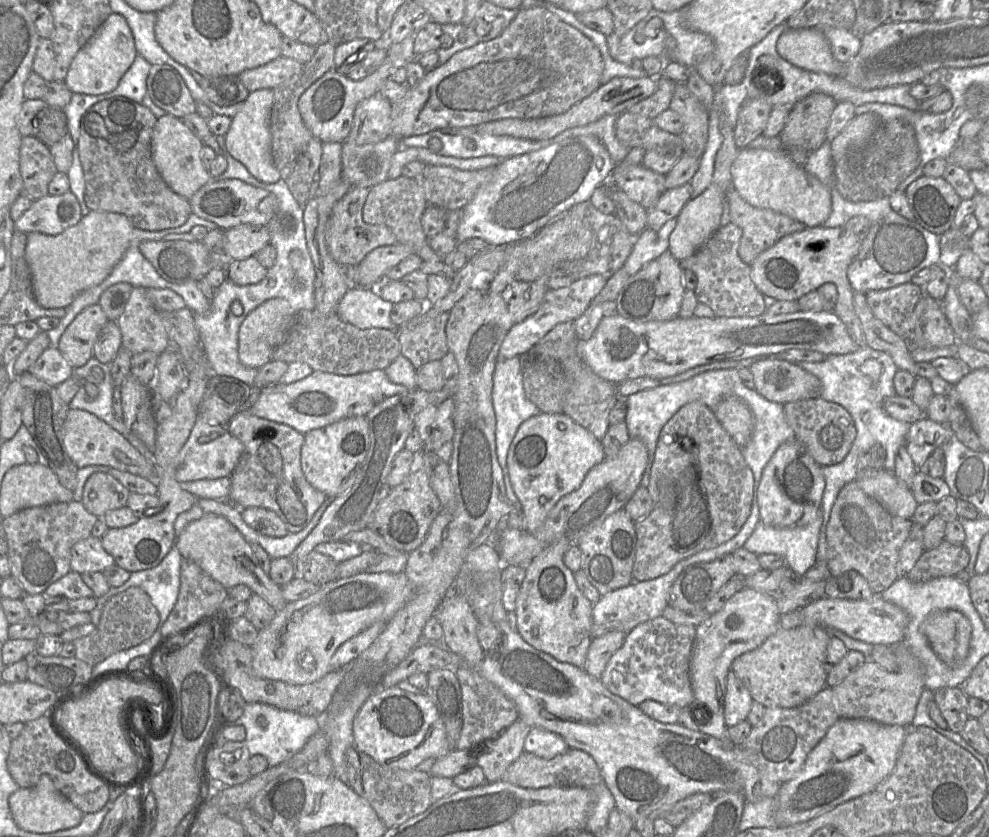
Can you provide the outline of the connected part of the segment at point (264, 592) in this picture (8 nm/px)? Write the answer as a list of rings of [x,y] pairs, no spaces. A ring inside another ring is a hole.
[[[204,514],[199,520],[192,521],[178,536],[175,547],[184,559],[196,563],[226,589],[229,590],[236,585],[243,584],[249,587],[253,594],[265,599],[276,612],[286,606],[287,602],[282,595],[282,588],[263,571],[251,549],[251,544],[224,517]]]

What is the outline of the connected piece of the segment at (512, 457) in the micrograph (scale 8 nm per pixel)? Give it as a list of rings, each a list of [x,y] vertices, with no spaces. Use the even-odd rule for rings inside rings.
[[[539,412],[523,422],[509,447],[507,467],[524,514],[525,529],[535,534],[557,502],[579,489],[588,472],[604,460],[601,441],[563,413]]]

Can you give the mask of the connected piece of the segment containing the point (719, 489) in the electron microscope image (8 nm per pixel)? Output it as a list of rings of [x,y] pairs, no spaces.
[[[701,401],[683,406],[662,428],[650,467],[647,486],[653,502],[651,513],[635,522],[636,555],[633,582],[667,574],[678,562],[733,538],[750,515],[754,477],[739,447],[723,428],[712,409]]]

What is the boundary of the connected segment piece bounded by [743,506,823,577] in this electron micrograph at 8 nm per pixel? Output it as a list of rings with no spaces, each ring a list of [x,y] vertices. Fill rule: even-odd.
[[[821,506],[818,510],[818,515],[803,527],[776,528],[759,521],[750,537],[744,543],[743,548],[757,556],[762,554],[781,556],[785,560],[786,566],[798,577],[802,577],[817,563],[816,553],[822,521]]]

